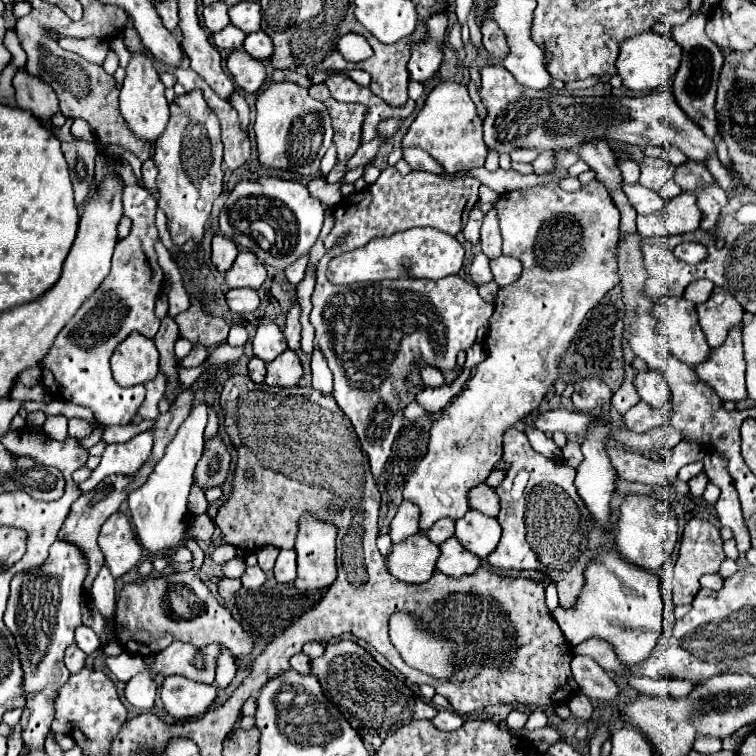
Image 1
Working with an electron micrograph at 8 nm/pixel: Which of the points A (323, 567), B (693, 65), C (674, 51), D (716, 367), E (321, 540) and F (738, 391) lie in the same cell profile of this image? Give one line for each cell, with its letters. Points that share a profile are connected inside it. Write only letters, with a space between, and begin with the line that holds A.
A E
B
C
D F

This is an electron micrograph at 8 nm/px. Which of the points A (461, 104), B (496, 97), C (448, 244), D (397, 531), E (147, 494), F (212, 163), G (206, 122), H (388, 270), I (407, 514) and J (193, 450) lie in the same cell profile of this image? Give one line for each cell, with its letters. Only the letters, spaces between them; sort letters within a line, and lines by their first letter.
A
B
C H
D I
E J
F G

